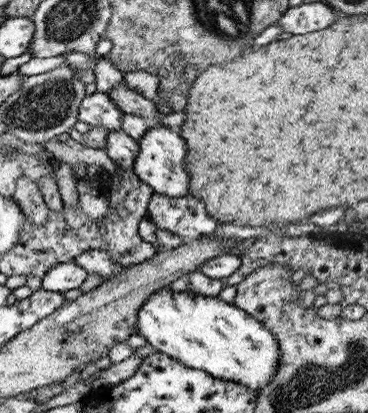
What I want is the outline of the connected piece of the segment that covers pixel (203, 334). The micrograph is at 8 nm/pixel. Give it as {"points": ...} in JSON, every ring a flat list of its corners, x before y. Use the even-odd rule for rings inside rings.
{"points":[[162,287,154,291,142,306,136,323,138,334,144,336,158,352,169,355,186,367,206,371,208,375,214,376,214,379,242,383,248,391,256,391,256,394,260,393,260,389,266,387,266,383,270,383,270,379,274,379,278,372,280,354,278,340,274,338,274,334,232,303,227,303,219,297,204,297,190,291,176,292,169,287]]}

